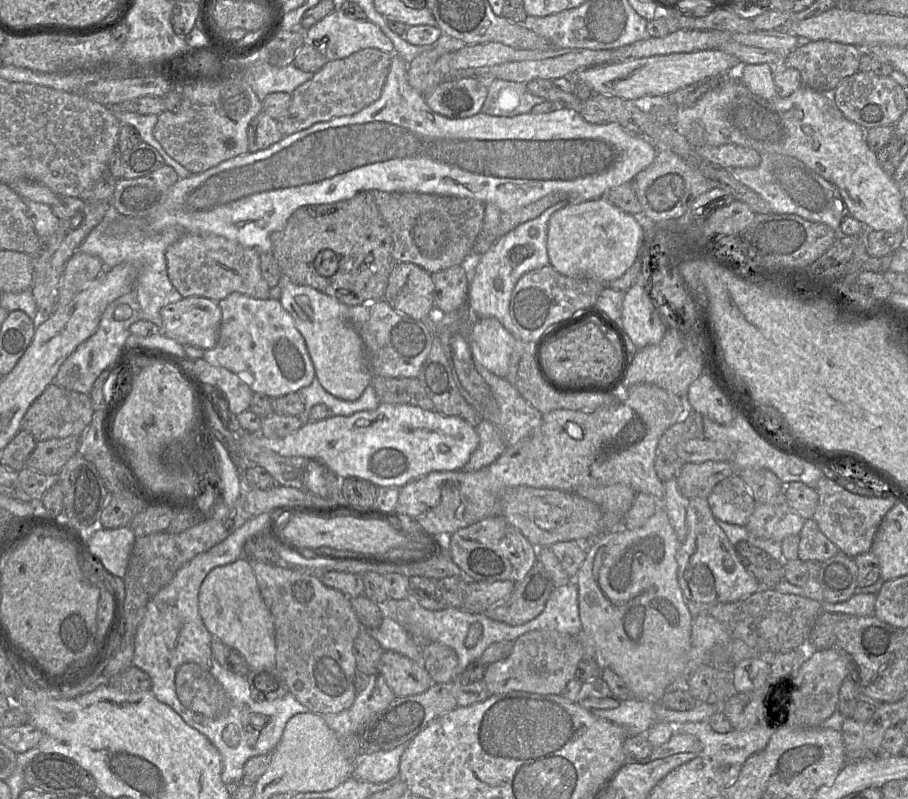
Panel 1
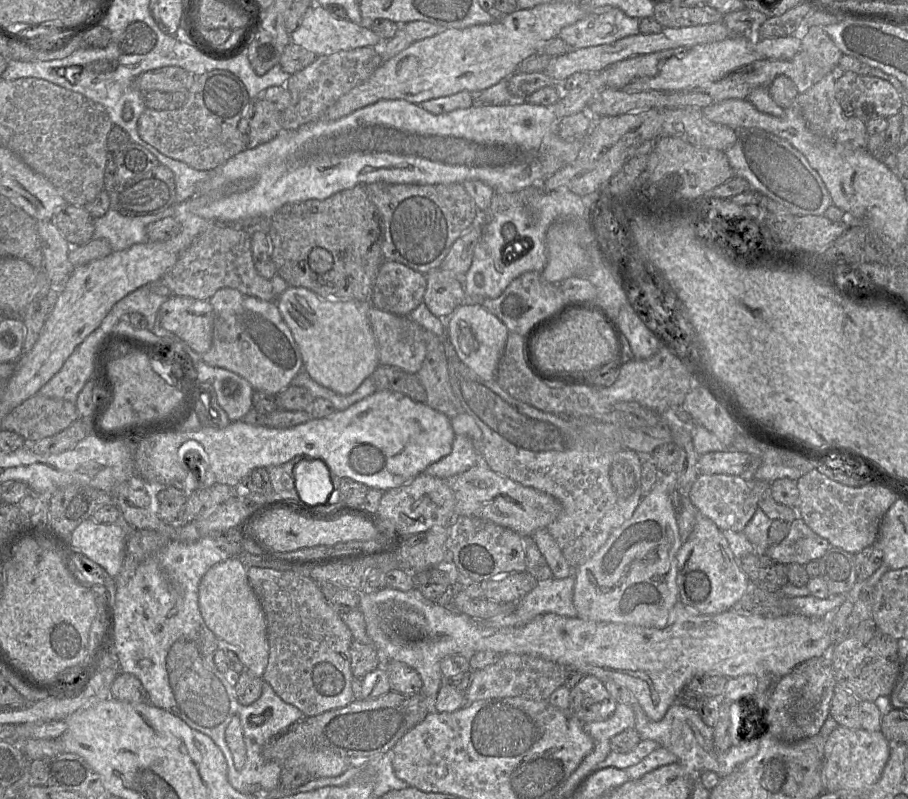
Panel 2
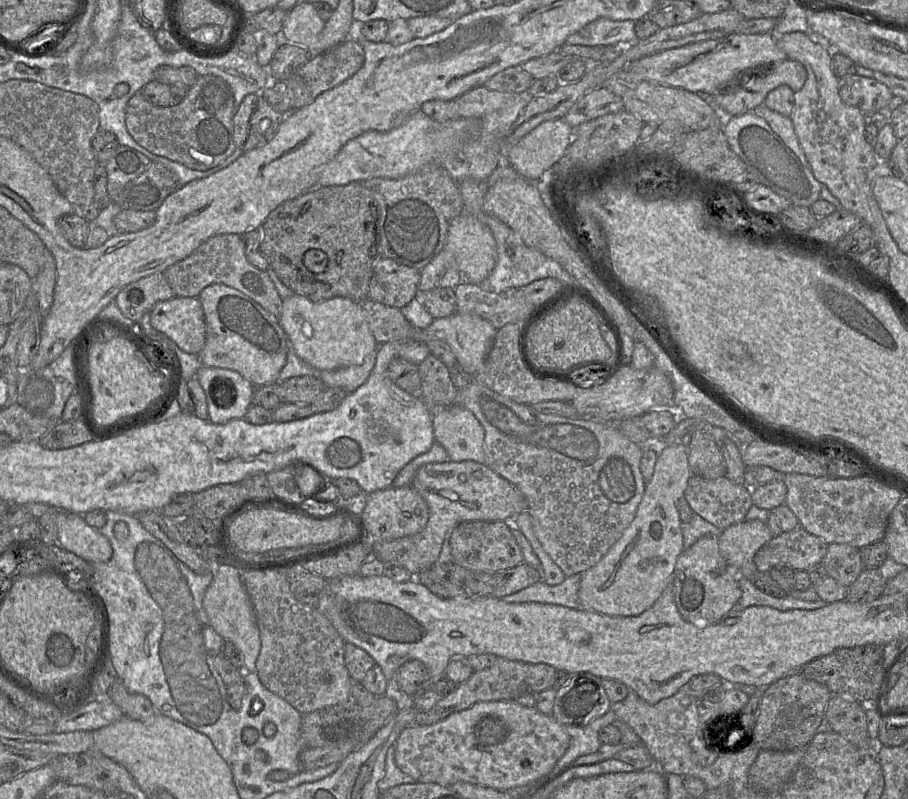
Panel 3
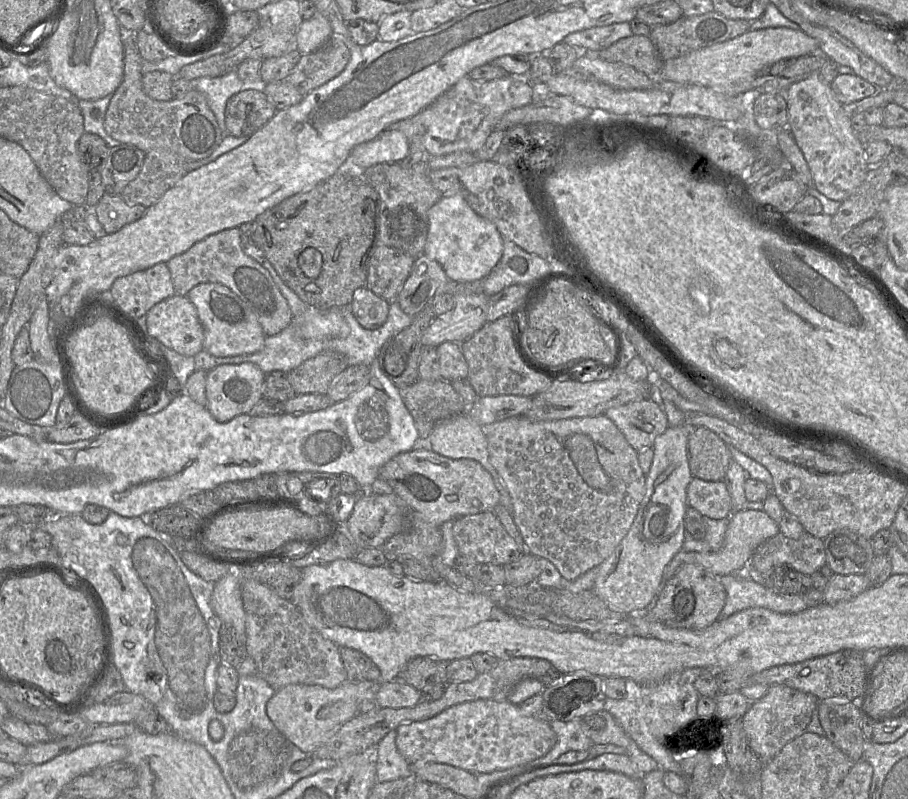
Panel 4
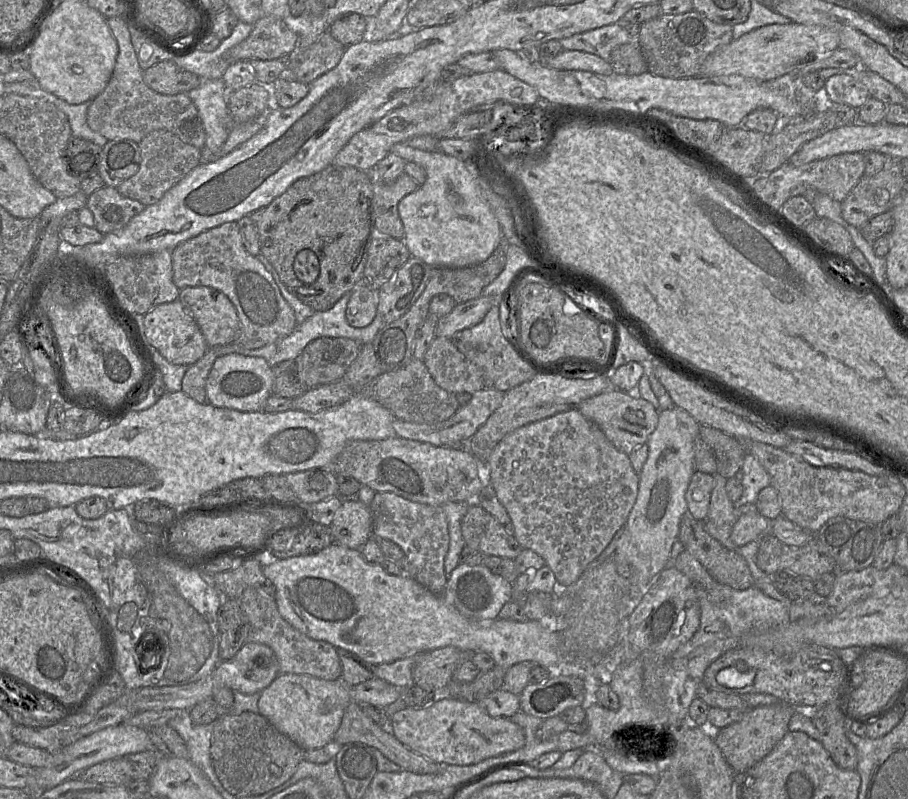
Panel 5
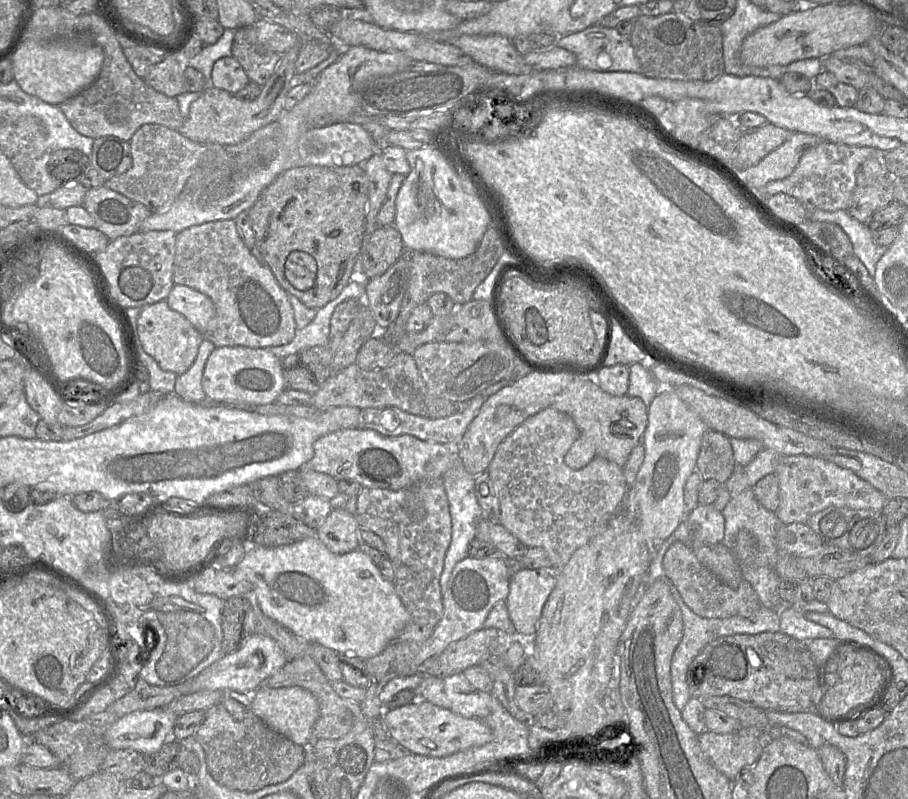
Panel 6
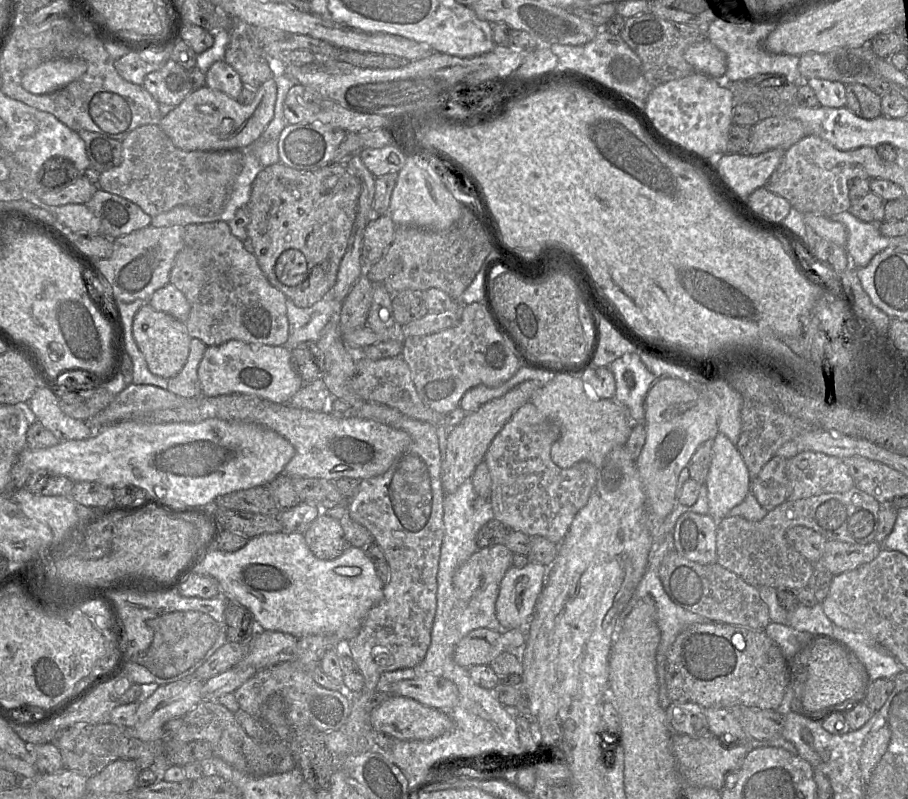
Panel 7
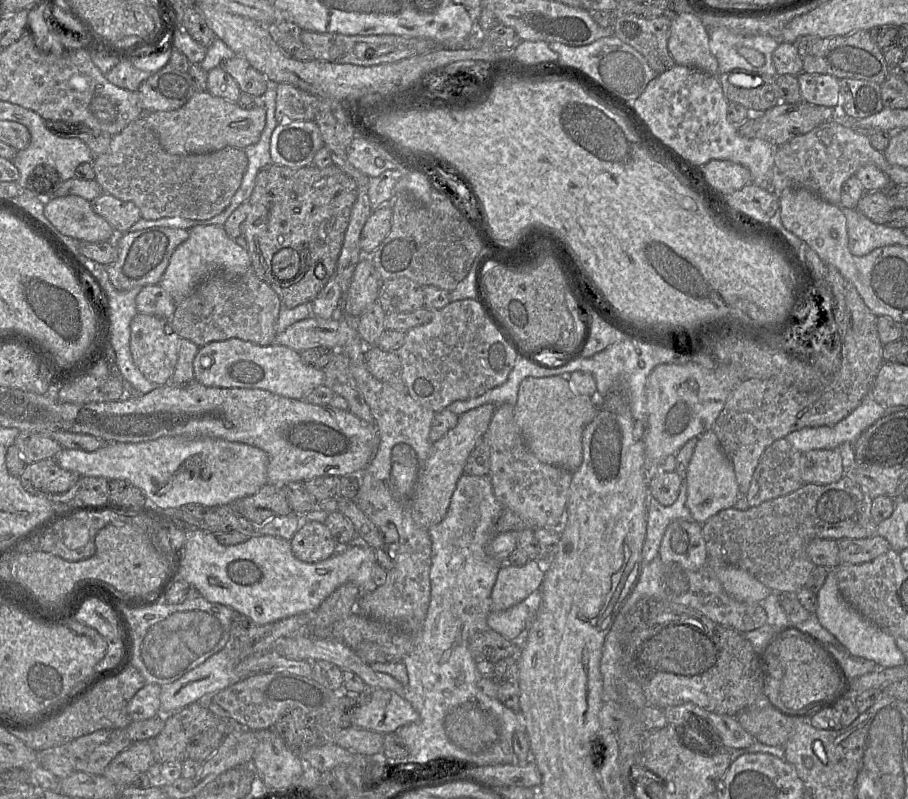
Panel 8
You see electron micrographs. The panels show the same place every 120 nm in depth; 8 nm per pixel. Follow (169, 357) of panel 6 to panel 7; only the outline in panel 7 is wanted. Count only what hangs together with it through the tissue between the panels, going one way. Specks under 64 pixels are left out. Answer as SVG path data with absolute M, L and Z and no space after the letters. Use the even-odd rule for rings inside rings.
M146 302L135 314L133 336L153 374L170 379L184 367L189 355L191 336L182 321L155 310Z

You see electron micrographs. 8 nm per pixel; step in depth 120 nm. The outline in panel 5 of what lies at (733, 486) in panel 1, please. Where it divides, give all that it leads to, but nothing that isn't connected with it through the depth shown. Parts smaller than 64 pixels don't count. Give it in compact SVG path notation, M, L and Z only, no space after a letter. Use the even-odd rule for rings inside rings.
M695 471L689 482L685 498L688 511L696 520L703 522L706 520L713 488L713 475Z

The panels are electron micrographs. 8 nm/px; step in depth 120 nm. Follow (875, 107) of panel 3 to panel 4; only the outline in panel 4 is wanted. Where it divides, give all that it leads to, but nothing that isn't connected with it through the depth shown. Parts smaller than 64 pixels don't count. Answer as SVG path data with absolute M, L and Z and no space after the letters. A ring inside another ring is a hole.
M838 74L830 83L834 97L842 104L849 104L873 96L881 90L857 74Z

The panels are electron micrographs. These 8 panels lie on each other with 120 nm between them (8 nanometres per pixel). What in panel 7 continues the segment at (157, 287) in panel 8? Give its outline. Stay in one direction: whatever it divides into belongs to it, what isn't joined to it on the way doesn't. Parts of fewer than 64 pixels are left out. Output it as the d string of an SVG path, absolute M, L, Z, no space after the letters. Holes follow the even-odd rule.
M171 282L156 290L148 303L155 310L165 312L182 322L185 322L190 314L190 303Z

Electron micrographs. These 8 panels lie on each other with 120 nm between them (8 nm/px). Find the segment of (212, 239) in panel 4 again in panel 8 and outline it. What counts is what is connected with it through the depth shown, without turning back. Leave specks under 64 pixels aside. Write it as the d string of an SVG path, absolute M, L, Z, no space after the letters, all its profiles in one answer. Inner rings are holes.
M221 271L208 275L183 301L178 301L169 320L180 338L202 347L210 342L237 338L259 346L273 344L277 335L275 325L281 309L277 293L254 271L244 274L225 274Z

